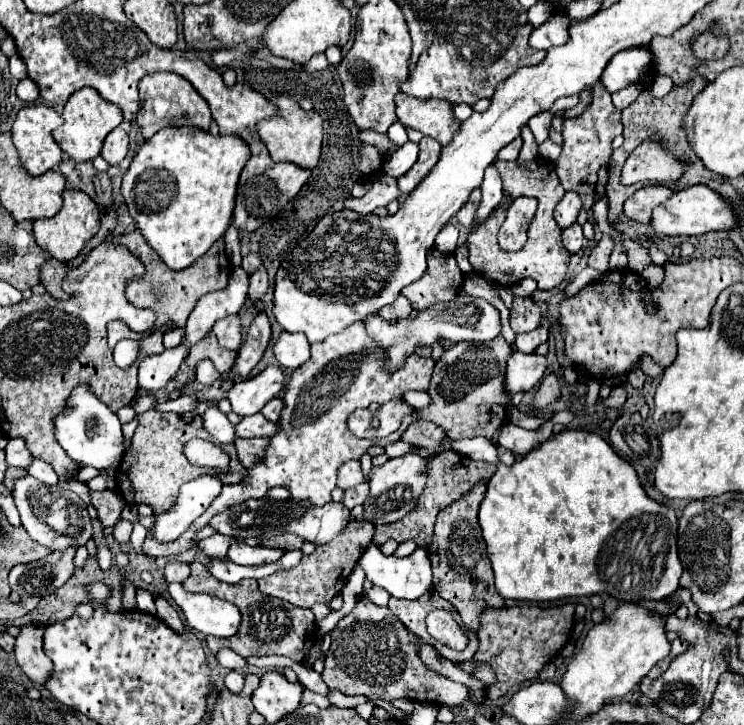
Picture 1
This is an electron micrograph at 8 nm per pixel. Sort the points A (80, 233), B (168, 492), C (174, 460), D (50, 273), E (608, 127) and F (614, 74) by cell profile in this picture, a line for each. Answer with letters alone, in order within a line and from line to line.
A
B C
D
E
F

